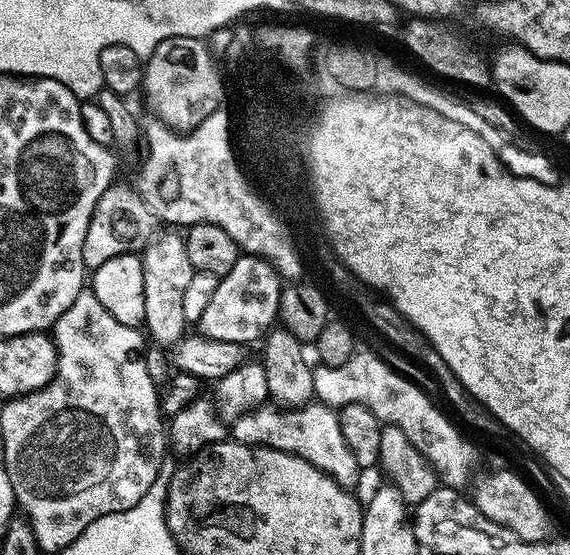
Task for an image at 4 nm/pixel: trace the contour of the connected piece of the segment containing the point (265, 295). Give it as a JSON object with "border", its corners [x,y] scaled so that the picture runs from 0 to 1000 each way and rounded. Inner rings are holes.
{"border":[[[425,458],[400,494],[382,503],[377,532],[363,559],[356,559],[351,604],[384,616],[416,616],[435,623],[444,620],[442,613],[456,614],[488,575],[495,517],[493,499],[472,474],[453,461]]]}

